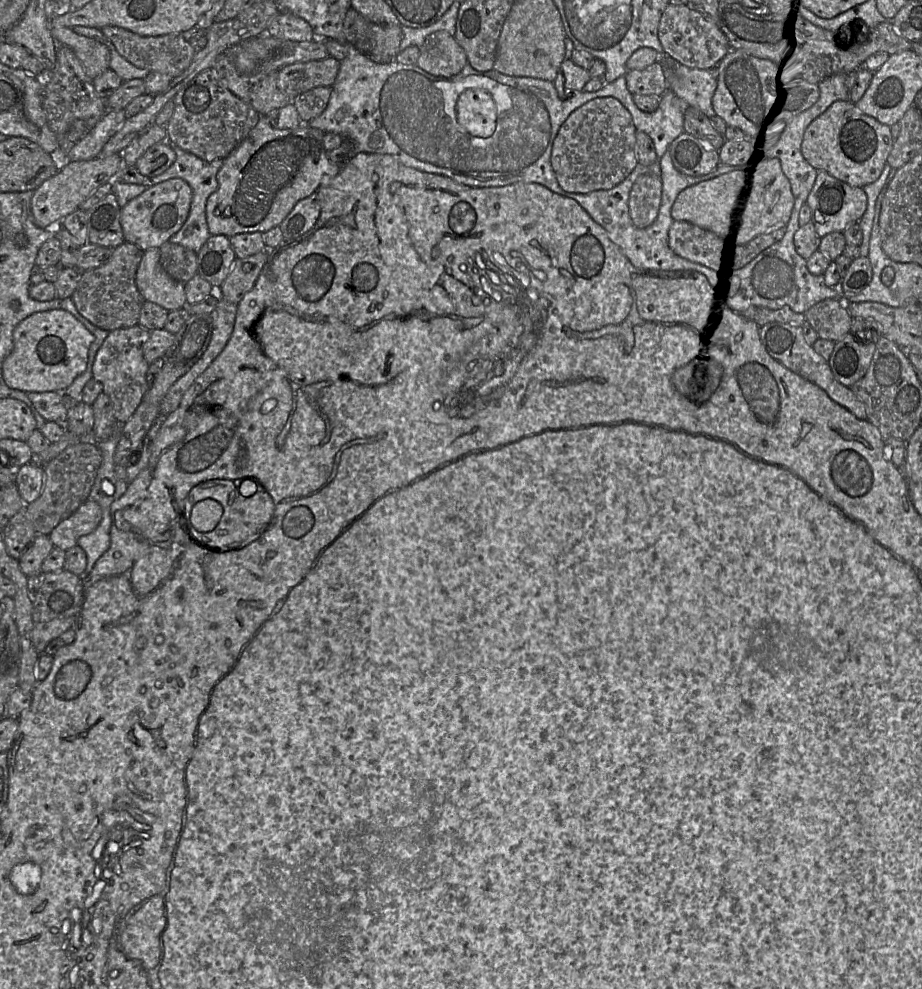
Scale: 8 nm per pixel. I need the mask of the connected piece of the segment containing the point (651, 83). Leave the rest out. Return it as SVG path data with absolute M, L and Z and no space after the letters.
M655 62L642 70L629 70L625 79L632 95L653 95L661 98L669 90L666 67L661 62Z

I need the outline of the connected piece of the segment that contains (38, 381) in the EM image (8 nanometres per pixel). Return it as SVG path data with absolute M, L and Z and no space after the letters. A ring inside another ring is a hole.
M51 309L36 312L23 319L13 332L14 347L3 363L3 379L12 389L24 392L64 392L86 368L88 352L94 336L70 312Z

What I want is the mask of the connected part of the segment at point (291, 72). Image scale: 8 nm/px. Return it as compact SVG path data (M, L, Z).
M328 56L323 60L299 62L278 72L278 88L294 98L316 87L332 87L340 68L340 62Z

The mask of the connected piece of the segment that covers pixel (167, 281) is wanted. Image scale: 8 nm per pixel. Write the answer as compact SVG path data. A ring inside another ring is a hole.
M154 247L144 251L136 272L136 285L145 301L154 302L168 311L187 307L185 283L174 280L163 269L159 248Z

